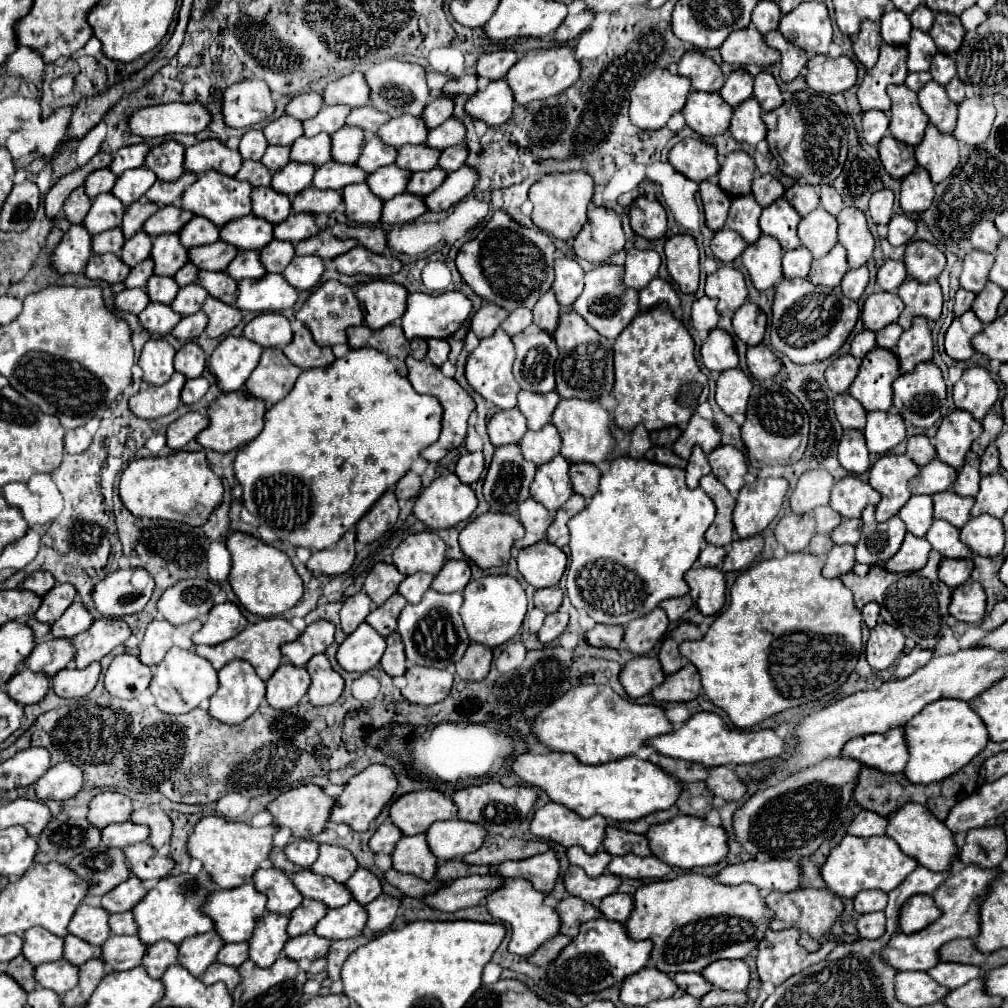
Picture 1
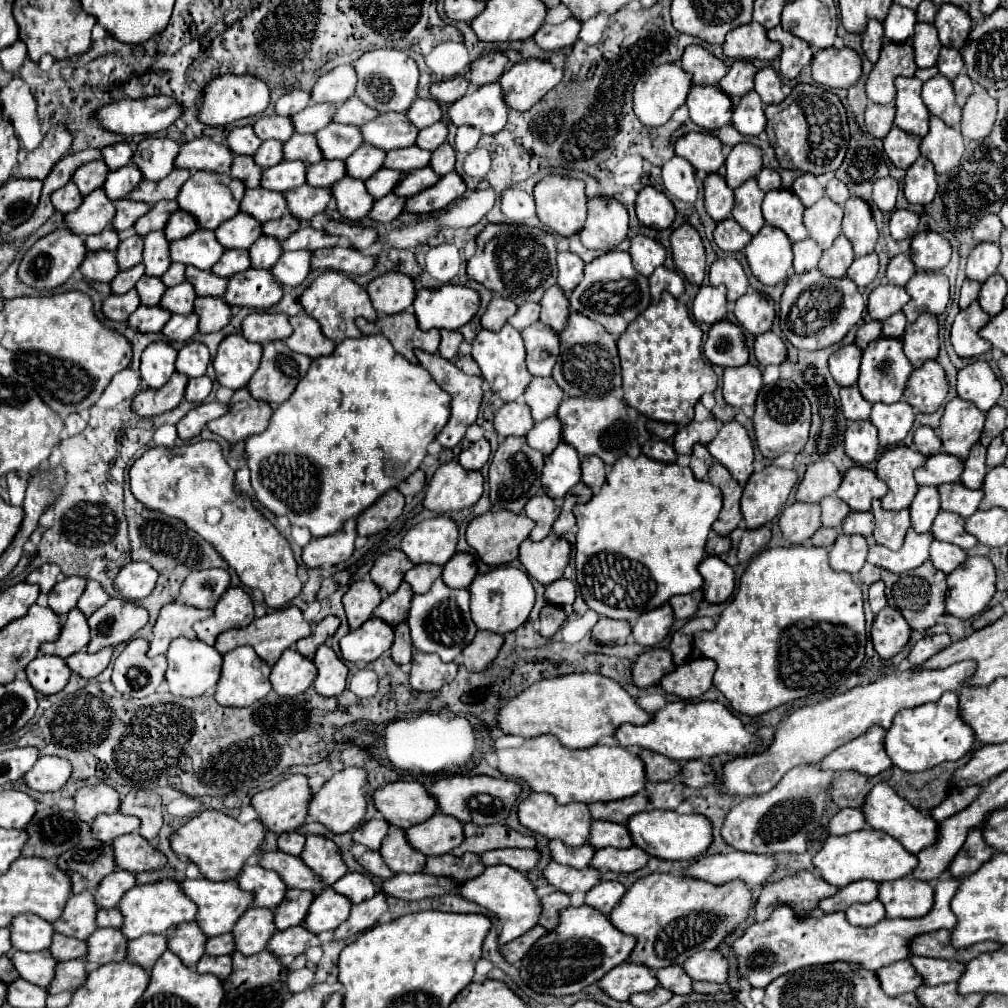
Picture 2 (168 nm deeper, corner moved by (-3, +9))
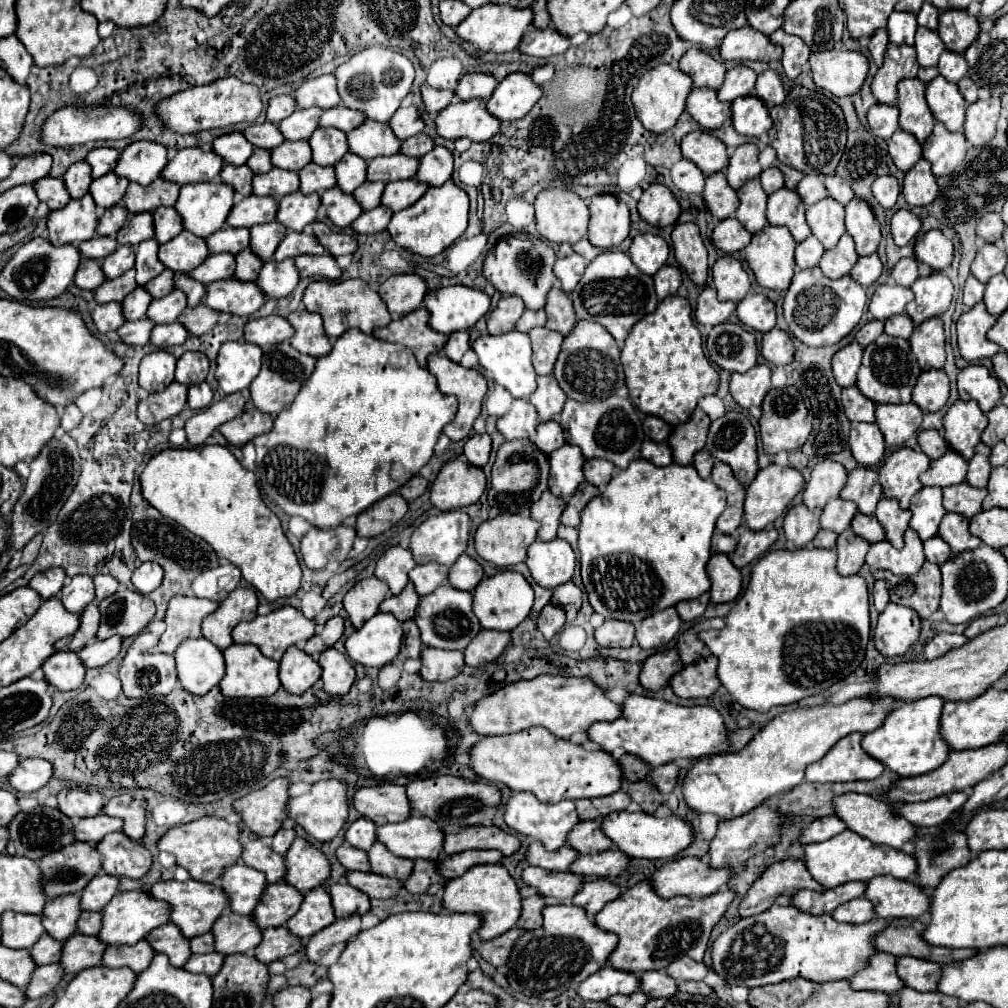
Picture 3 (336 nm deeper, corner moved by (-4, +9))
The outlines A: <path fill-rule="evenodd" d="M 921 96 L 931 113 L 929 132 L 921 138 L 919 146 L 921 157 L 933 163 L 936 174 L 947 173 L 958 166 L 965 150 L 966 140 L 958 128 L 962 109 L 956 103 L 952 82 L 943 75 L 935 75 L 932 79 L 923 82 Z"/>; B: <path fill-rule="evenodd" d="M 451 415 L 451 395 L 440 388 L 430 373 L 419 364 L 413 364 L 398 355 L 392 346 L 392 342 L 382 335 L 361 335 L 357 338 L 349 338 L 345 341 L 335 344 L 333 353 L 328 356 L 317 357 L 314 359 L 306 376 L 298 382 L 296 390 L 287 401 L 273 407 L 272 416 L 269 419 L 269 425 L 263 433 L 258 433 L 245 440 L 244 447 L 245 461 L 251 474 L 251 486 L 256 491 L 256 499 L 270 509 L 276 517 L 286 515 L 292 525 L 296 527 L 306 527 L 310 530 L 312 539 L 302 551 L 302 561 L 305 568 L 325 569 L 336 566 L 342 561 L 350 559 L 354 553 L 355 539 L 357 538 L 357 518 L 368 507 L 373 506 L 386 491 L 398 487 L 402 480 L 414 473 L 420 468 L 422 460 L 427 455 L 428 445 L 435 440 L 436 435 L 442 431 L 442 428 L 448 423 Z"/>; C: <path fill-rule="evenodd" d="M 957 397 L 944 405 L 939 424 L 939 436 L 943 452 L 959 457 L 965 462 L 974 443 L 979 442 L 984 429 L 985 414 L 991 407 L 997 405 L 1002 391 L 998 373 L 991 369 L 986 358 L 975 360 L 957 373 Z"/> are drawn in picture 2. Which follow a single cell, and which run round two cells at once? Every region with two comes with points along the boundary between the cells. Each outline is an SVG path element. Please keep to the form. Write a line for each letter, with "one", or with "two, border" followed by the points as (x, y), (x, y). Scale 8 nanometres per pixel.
A: two, border (931, 116), (935, 115), (948, 125), (957, 127)
B: two, border (353, 519), (350, 518), (339, 530), (332, 534), (312, 538)
C: two, border (957, 397), (960, 396), (965, 400), (971, 401), (985, 413)

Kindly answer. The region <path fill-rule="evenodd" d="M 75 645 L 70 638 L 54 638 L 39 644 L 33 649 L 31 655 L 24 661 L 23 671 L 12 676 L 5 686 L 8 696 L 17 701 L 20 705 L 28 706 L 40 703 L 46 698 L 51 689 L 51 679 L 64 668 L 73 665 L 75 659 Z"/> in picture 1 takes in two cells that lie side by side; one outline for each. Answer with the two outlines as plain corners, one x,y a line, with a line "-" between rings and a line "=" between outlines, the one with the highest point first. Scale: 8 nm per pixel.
52,637
51,640
47,640
33,649
31,655
24,661
24,666
51,680
61,670
73,665
75,654
72,639
=
30,668
12,676
5,686
8,696
20,705
28,706
40,703
51,689
51,680

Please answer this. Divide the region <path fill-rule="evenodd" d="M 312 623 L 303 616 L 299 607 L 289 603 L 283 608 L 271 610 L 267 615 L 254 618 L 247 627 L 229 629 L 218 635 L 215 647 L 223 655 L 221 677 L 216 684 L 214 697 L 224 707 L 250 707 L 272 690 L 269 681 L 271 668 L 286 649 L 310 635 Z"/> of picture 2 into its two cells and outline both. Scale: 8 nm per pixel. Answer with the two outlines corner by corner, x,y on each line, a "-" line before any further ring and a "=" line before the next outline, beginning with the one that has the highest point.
289,603
289,605
285,605
283,608
271,610
267,615
254,618
247,627
229,629
226,632
222,632
221,635
218,635
213,647
220,652
220,655
224,655
228,651
237,649
237,647
250,646
254,649
256,655
272,668
286,649
295,646
299,639
310,635
311,632
312,623
309,623
303,616
303,611
=
240,646
233,651
228,651
223,655
223,666
221,677
216,684
216,691
214,697
218,704
224,707
243,708
250,707
259,699
268,695
272,690
269,681
271,674
271,667
265,663
252,647

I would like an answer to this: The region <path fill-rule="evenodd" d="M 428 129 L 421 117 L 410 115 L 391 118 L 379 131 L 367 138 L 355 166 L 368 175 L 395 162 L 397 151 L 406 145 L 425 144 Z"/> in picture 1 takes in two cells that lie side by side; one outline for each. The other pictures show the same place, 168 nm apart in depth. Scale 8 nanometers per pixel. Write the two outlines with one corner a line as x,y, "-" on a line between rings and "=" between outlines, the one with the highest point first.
402,115
392,117
373,136
388,147
399,151
399,148
406,145
425,144
427,133
428,129
421,117
=
371,135
367,138
366,144
364,144
361,156
355,161
355,166
362,168
363,172
368,173
368,175
373,174
378,168
393,164
397,151
395,148
388,147
387,144
383,144
378,138

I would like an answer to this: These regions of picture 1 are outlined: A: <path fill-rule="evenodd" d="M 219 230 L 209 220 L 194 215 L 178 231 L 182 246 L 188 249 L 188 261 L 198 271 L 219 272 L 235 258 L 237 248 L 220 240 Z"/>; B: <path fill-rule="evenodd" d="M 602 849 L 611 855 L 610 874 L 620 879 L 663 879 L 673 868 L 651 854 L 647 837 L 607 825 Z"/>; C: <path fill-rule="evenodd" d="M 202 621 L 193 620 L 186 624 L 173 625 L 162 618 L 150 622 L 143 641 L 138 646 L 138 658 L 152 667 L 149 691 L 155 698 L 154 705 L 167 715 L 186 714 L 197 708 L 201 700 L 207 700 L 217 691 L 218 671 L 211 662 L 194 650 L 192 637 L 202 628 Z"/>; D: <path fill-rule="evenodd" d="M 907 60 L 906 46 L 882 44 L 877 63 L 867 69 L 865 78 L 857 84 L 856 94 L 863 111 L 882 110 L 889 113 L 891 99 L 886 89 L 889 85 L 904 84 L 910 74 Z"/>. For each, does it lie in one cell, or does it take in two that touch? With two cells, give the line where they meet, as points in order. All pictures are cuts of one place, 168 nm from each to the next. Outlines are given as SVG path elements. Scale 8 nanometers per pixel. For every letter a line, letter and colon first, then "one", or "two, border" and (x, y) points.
A: two, border (219, 238), (217, 241), (191, 246), (188, 249)
B: two, border (652, 855), (641, 856), (634, 853), (626, 853), (612, 857)
C: two, border (192, 648), (173, 646), (165, 653), (162, 660), (152, 667)
D: one

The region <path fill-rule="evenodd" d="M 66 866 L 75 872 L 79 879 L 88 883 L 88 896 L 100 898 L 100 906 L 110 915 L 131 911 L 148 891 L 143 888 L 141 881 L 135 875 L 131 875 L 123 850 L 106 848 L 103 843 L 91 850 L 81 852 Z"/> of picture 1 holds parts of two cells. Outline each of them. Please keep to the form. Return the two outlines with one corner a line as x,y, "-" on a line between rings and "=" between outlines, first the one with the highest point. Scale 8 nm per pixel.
103,843
81,852
66,866
75,872
79,879
88,883
88,896
97,898
107,895
107,892
131,876
123,850
106,848
=
131,875
107,892
107,895
100,897
100,906
110,915
128,912
143,899
147,891
143,888
141,881
135,875

